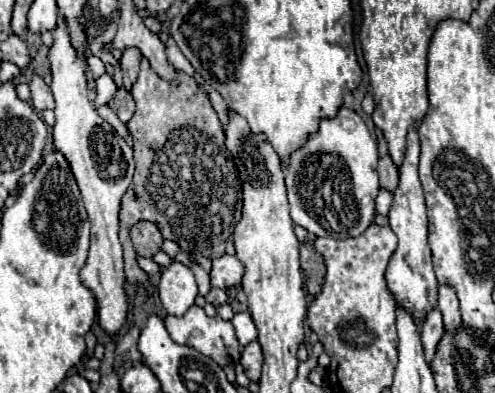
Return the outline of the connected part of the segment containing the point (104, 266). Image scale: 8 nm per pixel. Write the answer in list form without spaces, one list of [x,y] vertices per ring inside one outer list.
[[[60,18],[52,30],[54,42],[48,50],[48,60],[52,66],[52,94],[54,94],[54,146],[68,158],[76,182],[82,192],[82,200],[92,224],[90,230],[90,252],[86,264],[80,270],[82,282],[94,292],[98,300],[100,326],[108,334],[116,334],[126,320],[126,294],[124,294],[124,260],[122,246],[118,240],[118,210],[124,192],[128,190],[134,174],[132,148],[124,138],[104,122],[92,102],[88,100],[84,56],[72,46],[66,20]]]

